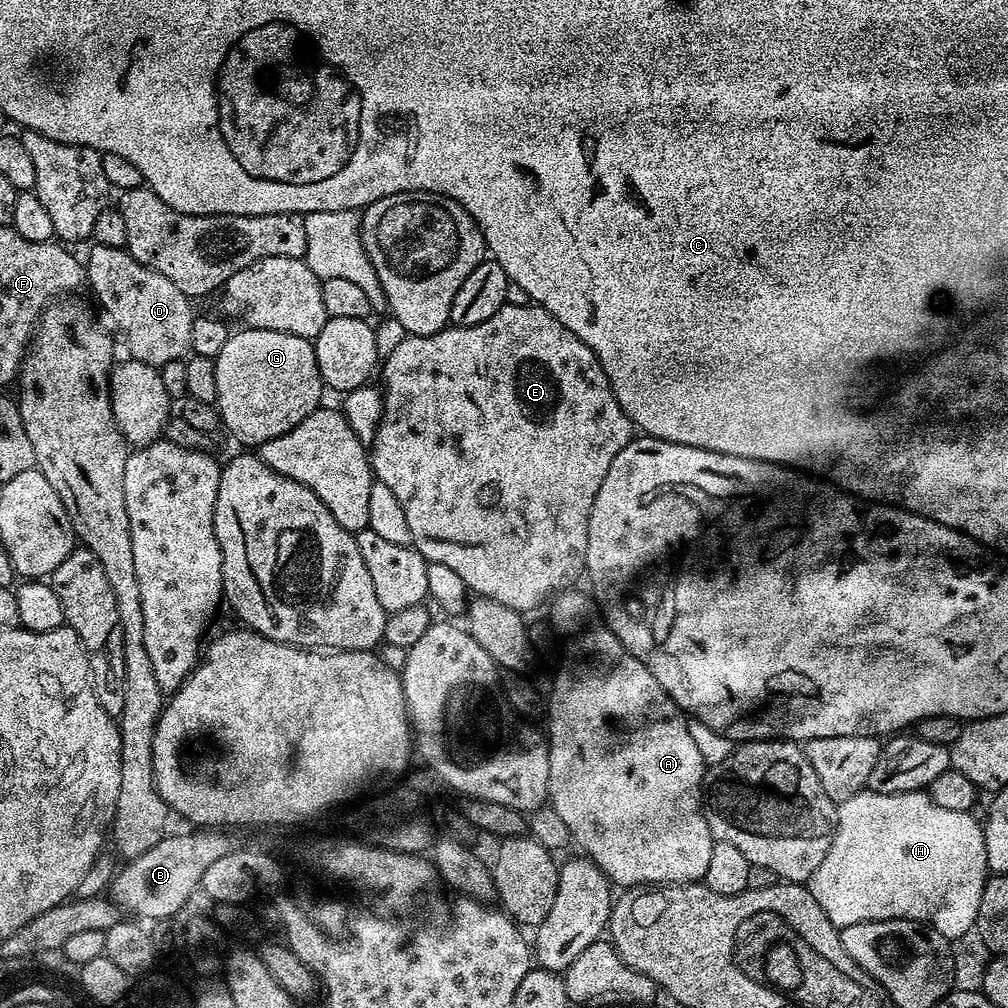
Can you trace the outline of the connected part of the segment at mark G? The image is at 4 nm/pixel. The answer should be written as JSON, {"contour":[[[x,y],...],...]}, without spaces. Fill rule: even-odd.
{"contour":[[[247,326],[233,331],[229,335],[226,346],[216,357],[216,373],[218,374],[218,394],[215,407],[220,408],[220,420],[228,427],[228,432],[236,440],[244,444],[259,446],[270,442],[270,438],[278,438],[302,418],[306,418],[315,408],[321,407],[326,387],[319,374],[318,359],[315,357],[313,341],[298,338],[294,334],[286,334],[278,330],[262,330]]]}

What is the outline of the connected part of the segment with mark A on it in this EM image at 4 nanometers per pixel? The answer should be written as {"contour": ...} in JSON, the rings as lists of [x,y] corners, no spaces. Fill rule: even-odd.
{"contour":[[[565,590],[556,593],[550,601],[552,607],[552,620],[550,624],[561,637],[572,636],[568,640],[568,657],[552,684],[552,697],[547,697],[546,712],[548,708],[548,728],[546,727],[546,739],[548,741],[548,761],[550,762],[550,778],[548,779],[548,804],[566,822],[572,835],[572,844],[580,847],[585,857],[593,860],[601,868],[605,876],[613,885],[624,884],[625,889],[649,884],[695,884],[703,881],[706,870],[710,866],[710,850],[713,846],[712,831],[704,817],[702,807],[702,789],[704,786],[704,774],[706,765],[702,754],[698,750],[694,738],[690,738],[688,729],[689,717],[679,708],[658,686],[658,678],[618,642],[618,638],[608,631],[601,613],[594,607],[594,600],[587,591]]]}

